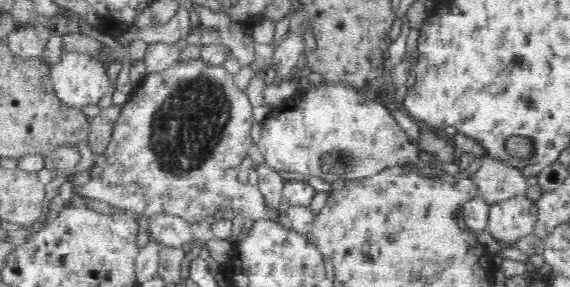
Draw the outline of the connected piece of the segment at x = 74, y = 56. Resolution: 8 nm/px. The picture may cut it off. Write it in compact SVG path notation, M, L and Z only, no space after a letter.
M64 53L50 67L57 97L82 108L95 105L111 92L109 77L101 59L85 53Z

